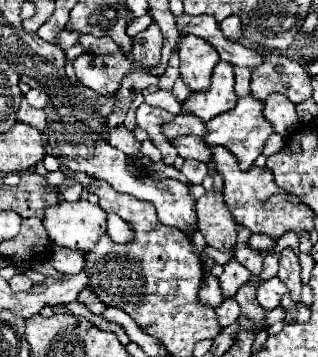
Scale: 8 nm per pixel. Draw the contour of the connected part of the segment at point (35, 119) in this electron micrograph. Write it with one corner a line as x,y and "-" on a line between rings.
22,97
22,103
20,103
20,109
18,109
16,117
18,117
20,123
32,125
32,127
36,127
40,133
46,131
46,113
44,113
42,109
28,107
28,103
24,103
24,97

